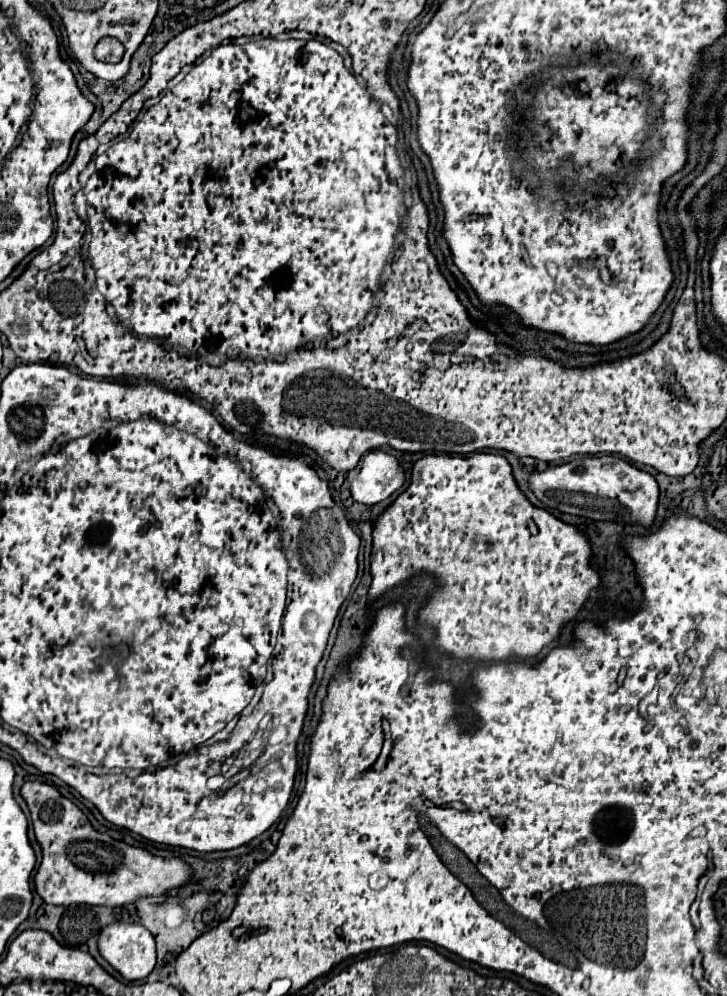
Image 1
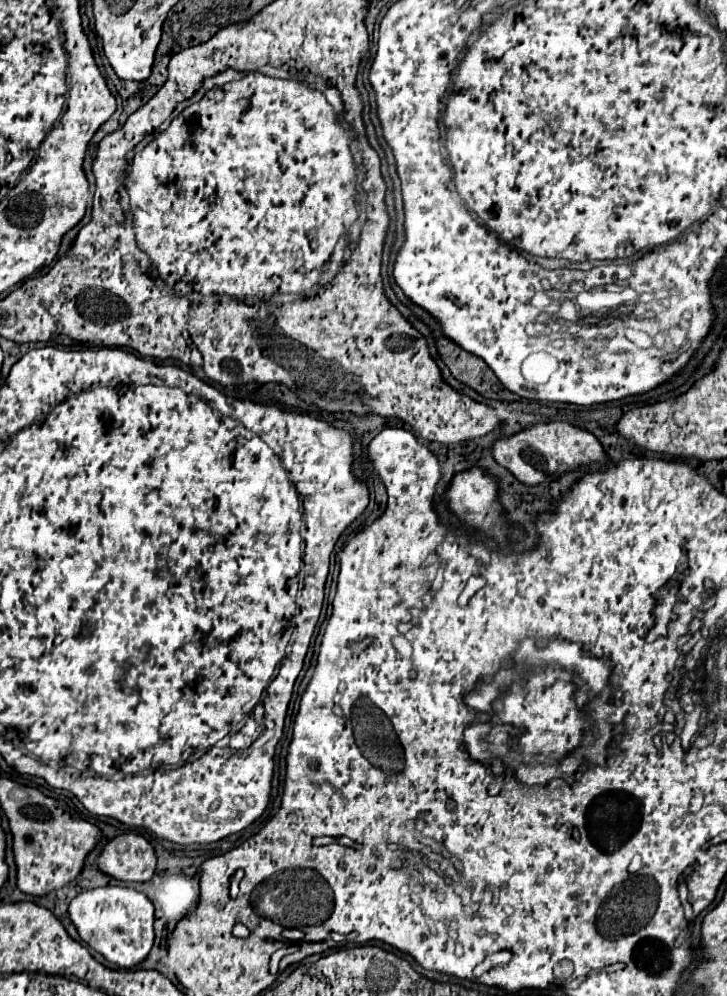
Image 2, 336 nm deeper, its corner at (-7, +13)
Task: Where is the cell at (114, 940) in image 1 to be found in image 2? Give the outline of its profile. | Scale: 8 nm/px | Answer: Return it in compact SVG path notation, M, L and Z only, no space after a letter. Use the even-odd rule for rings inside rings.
M108 885L82 891L70 903L70 919L90 947L122 969L132 969L142 963L154 943L154 905L144 893L130 887Z

